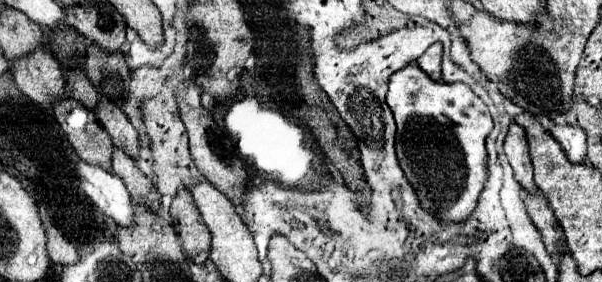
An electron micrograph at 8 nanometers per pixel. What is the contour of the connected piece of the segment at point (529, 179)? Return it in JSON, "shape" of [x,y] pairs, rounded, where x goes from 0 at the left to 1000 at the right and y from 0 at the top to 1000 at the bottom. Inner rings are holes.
{"shape":[[[849,429],[842,486],[836,500],[836,535],[855,606],[855,635],[872,663],[875,677],[895,677],[885,649],[885,585],[879,557],[879,514],[875,514],[875,479],[865,443]]]}

